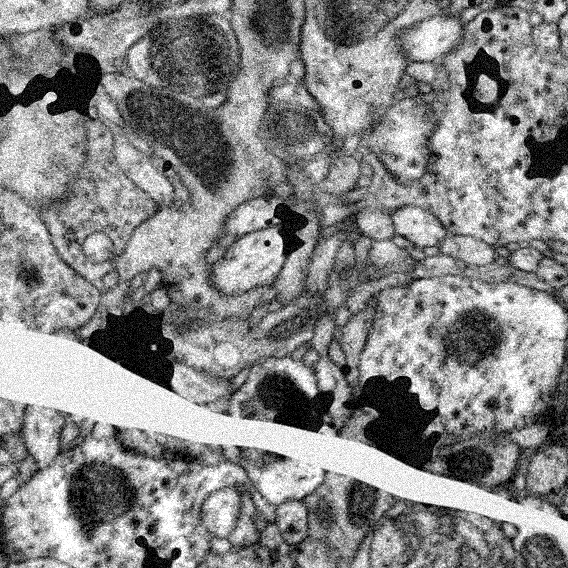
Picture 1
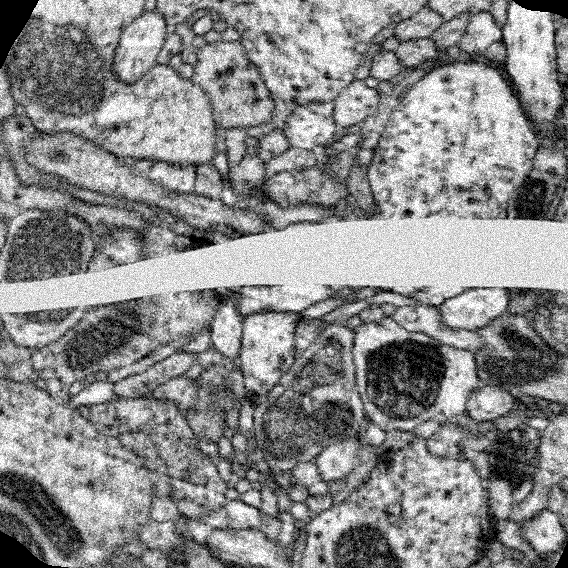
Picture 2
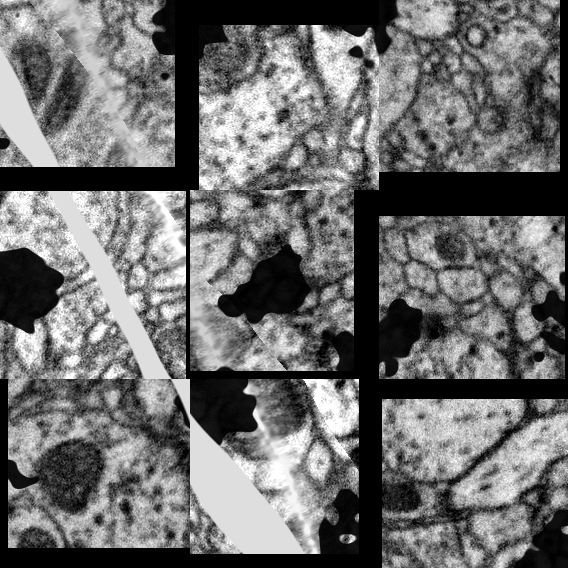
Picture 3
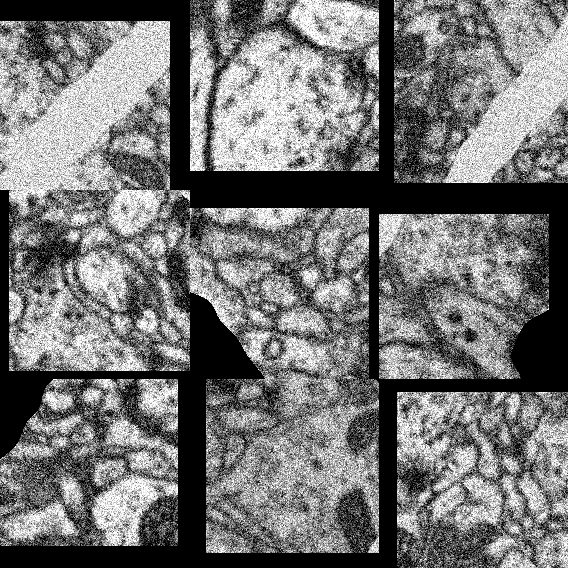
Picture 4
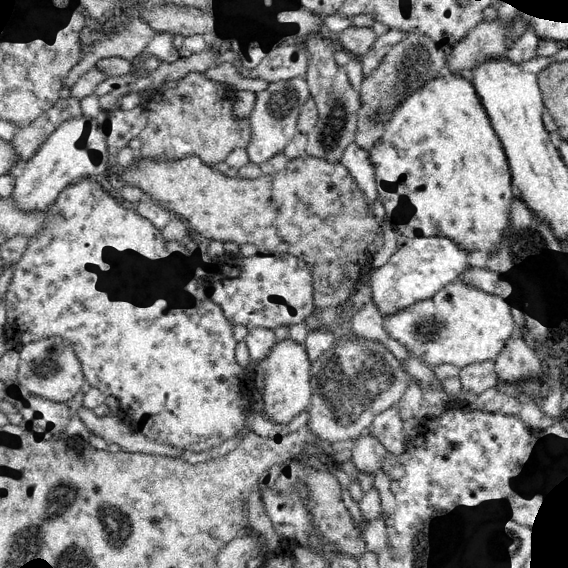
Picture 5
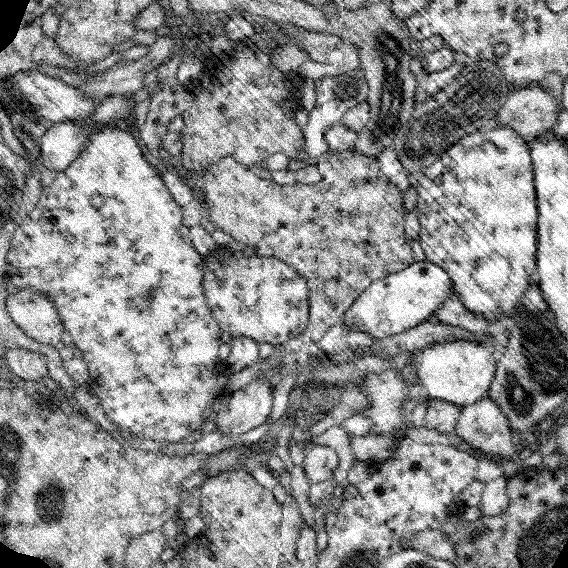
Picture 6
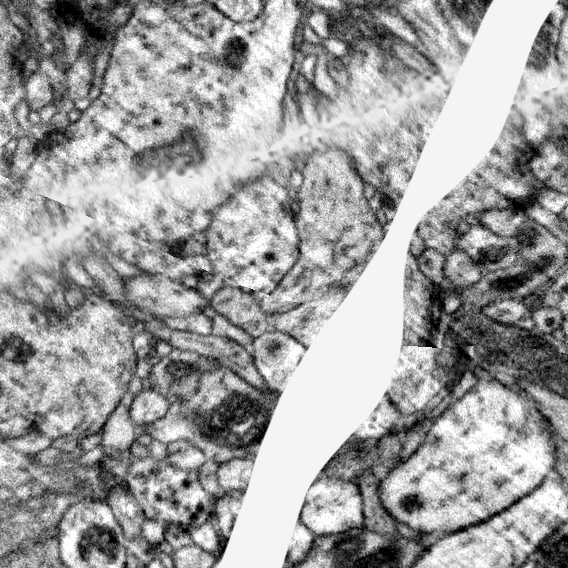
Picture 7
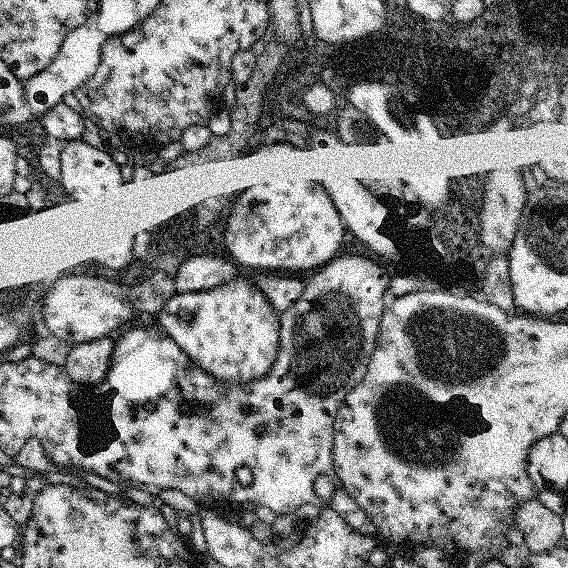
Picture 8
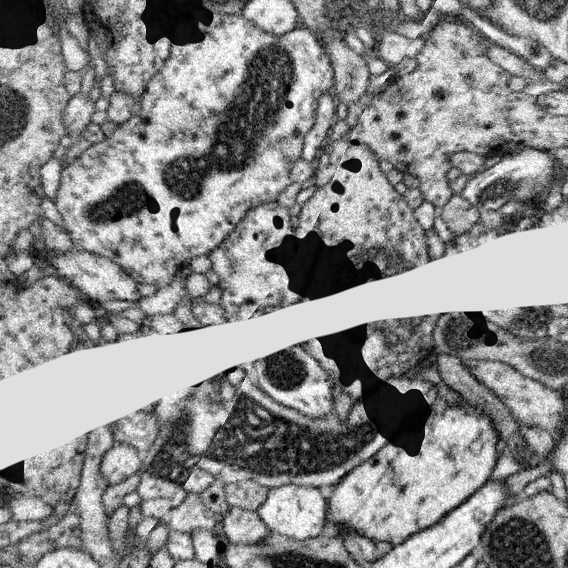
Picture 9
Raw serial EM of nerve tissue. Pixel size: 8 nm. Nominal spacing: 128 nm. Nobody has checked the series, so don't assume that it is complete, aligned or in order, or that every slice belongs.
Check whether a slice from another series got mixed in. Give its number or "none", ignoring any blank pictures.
8

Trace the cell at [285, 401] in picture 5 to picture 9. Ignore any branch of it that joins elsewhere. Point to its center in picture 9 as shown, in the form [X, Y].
[98, 277]

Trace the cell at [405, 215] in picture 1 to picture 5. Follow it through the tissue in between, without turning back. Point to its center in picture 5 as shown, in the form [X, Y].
[273, 119]

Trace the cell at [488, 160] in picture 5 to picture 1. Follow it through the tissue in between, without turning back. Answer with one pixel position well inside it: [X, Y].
[465, 349]

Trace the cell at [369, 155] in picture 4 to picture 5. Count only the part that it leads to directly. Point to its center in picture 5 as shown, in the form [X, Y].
[339, 102]

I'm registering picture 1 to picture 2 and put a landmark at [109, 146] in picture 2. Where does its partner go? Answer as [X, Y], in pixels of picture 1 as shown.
[313, 65]

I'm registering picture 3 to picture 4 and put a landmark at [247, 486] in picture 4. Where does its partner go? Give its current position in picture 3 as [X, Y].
[77, 262]

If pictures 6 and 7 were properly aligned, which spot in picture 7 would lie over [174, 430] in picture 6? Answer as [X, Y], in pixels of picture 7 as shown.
[126, 244]

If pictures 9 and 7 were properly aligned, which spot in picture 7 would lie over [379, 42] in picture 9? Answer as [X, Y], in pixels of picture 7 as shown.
[326, 20]

